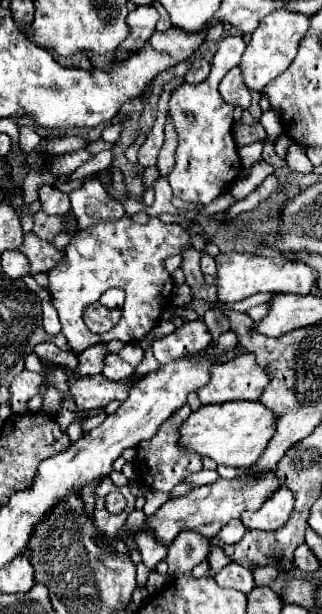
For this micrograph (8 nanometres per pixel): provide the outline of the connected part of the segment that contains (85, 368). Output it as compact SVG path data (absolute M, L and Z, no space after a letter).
M95 344L83 352L77 354L79 358L79 364L77 368L73 370L75 376L89 376L89 374L99 374L101 368L103 368L103 356L107 354L105 346L103 344Z

